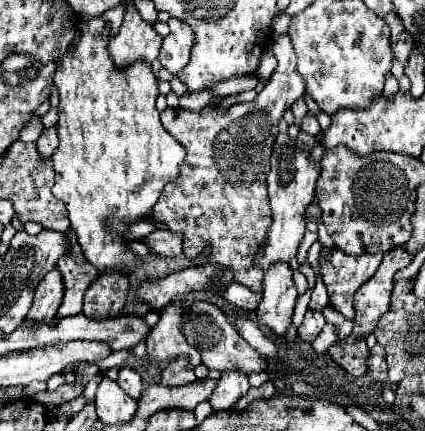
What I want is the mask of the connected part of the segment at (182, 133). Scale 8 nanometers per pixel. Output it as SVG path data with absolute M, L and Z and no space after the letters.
M290 36L275 38L272 51L277 56L277 68L267 80L265 88L253 102L235 104L227 112L213 112L201 108L197 112L167 106L161 112L161 122L171 136L175 136L187 150L181 164L181 174L173 184L163 188L153 216L167 224L173 232L185 234L183 254L195 262L199 252L209 242L211 256L195 264L217 262L233 268L235 282L245 284L253 292L261 292L261 270L253 268L253 256L263 244L271 224L269 196L265 180L269 174L269 158L277 138L277 126L283 112L305 94L305 82L295 72L296 53Z

